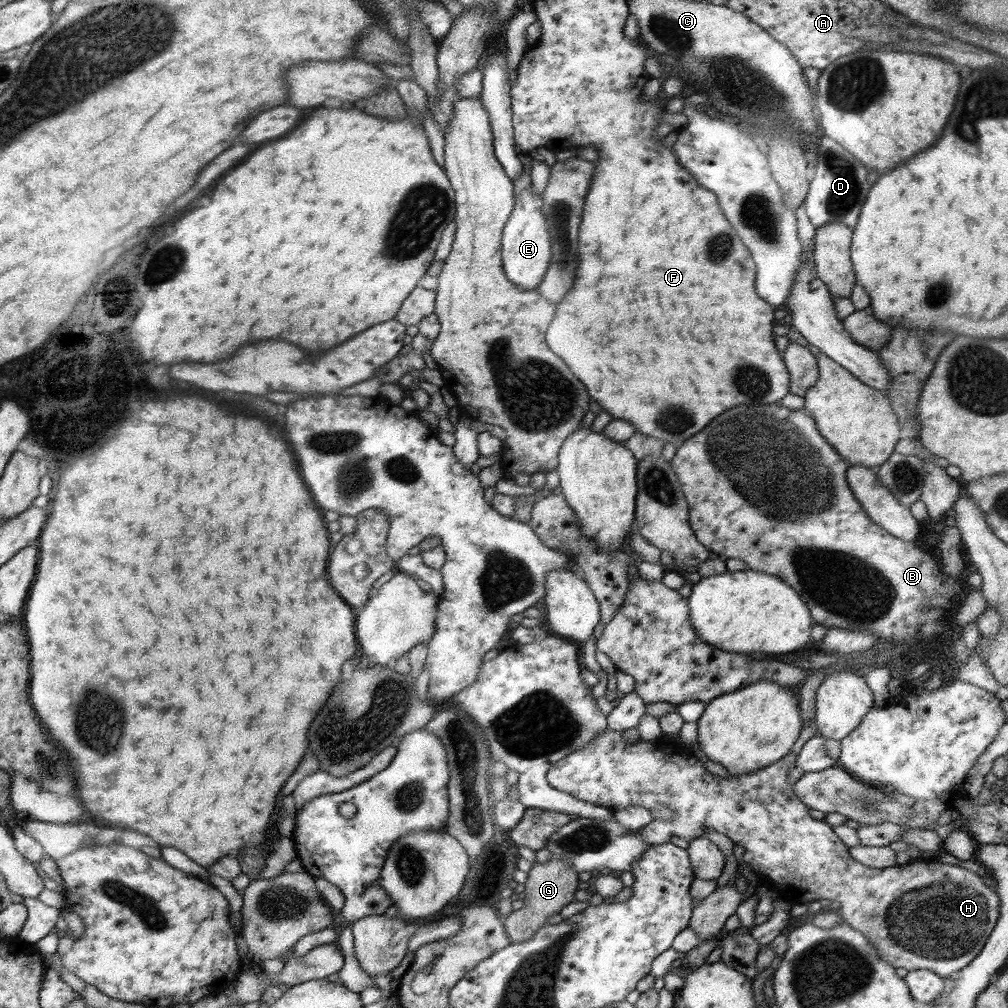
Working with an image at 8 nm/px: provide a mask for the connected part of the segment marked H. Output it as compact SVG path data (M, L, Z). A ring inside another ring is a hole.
M607 728L606 731L597 734L585 747L555 762L547 772L549 785L560 792L567 792L576 799L582 799L584 803L604 807L612 812L620 811L630 806L642 807L648 811L652 810L654 806L658 806L658 804L668 806L670 811L673 812L672 820L661 820L661 818L659 818L659 820L654 819L638 831L640 838L648 845L670 843L670 838L672 838L672 836L684 838L684 840L689 843L699 836L705 836L708 829L717 830L720 834L724 834L724 836L727 836L730 840L737 842L737 844L740 844L740 846L744 848L742 862L751 868L752 872L761 879L761 882L769 885L769 887L775 890L785 901L791 902L791 905L809 904L814 901L822 900L822 898L840 902L840 904L843 905L843 913L846 922L852 928L855 928L858 932L861 932L867 937L868 942L879 952L879 955L888 964L894 966L894 968L906 968L908 971L926 969L935 972L940 978L946 978L946 976L953 978L956 973L960 972L965 966L968 966L973 958L976 958L976 955L982 950L984 943L988 940L999 917L1000 901L998 893L993 888L987 886L980 875L954 864L946 864L945 862L936 862L935 860L923 858L917 860L915 863L908 862L903 865L897 864L896 866L891 866L887 871L870 868L865 864L856 862L856 860L850 856L849 848L842 843L838 835L834 833L832 827L828 825L824 819L818 820L816 817L810 817L808 814L810 809L814 809L818 811L821 810L826 814L838 812L838 814L846 816L847 819L856 820L861 826L876 826L884 822L894 823L901 827L907 826L907 822L915 815L915 810L911 806L900 804L898 800L895 800L892 796L892 791L886 788L876 787L864 781L859 781L842 766L829 766L824 770L806 772L796 783L791 784L788 782L788 773L792 768L796 767L795 764L797 759L797 755L791 752L784 758L777 760L774 764L769 764L754 772L749 772L748 774L730 774L729 777L721 778L707 771L700 760L694 756L694 752L692 752L691 749L678 744L676 741L663 737L661 740L648 742L638 740L630 744L626 743L626 739L622 737L622 733L623 731L618 732Z

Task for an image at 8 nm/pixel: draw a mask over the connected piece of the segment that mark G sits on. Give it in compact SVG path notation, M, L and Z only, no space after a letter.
M552 857L543 864L535 862L528 872L525 883L524 906L512 911L503 920L506 934L511 942L518 943L530 940L538 932L538 929L547 923L548 917L556 916L564 906L575 900L574 893L577 891L578 884L578 872L573 869L573 866L565 858Z

